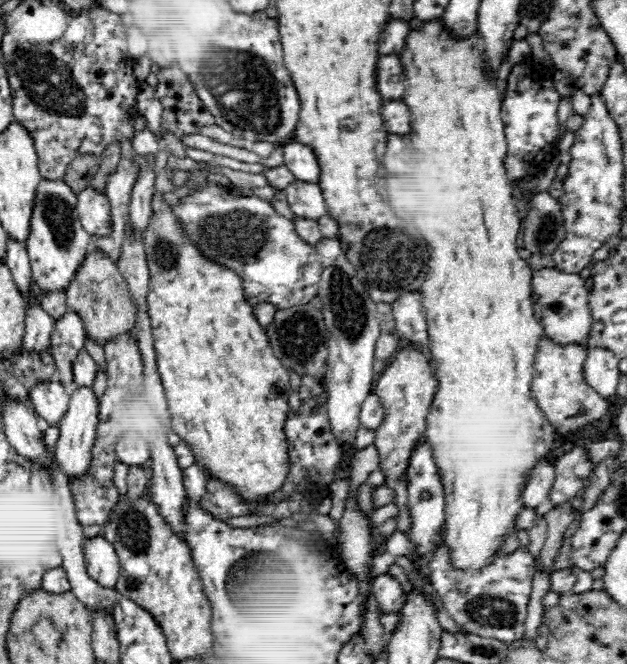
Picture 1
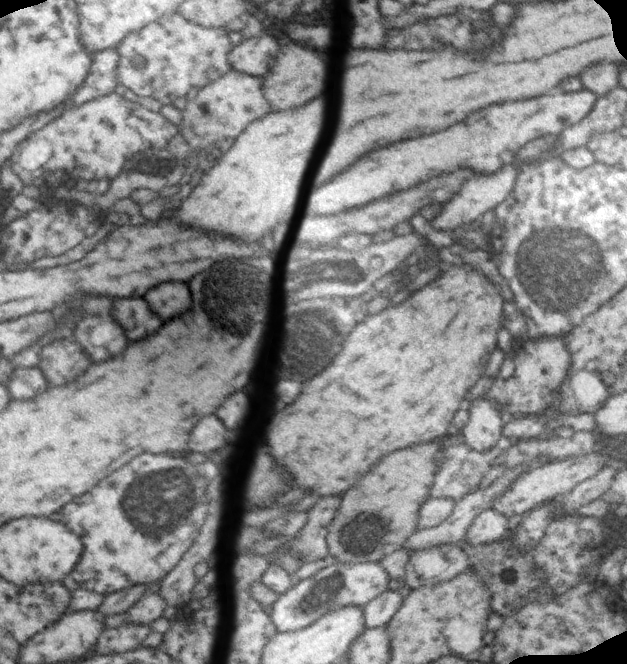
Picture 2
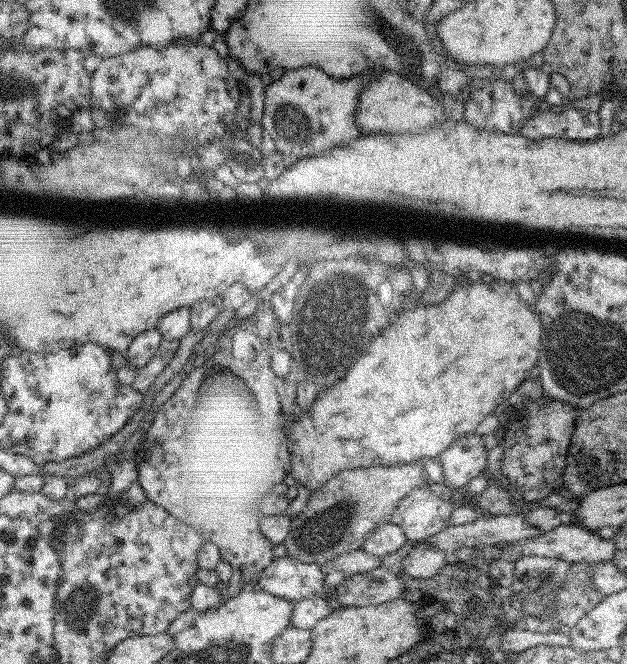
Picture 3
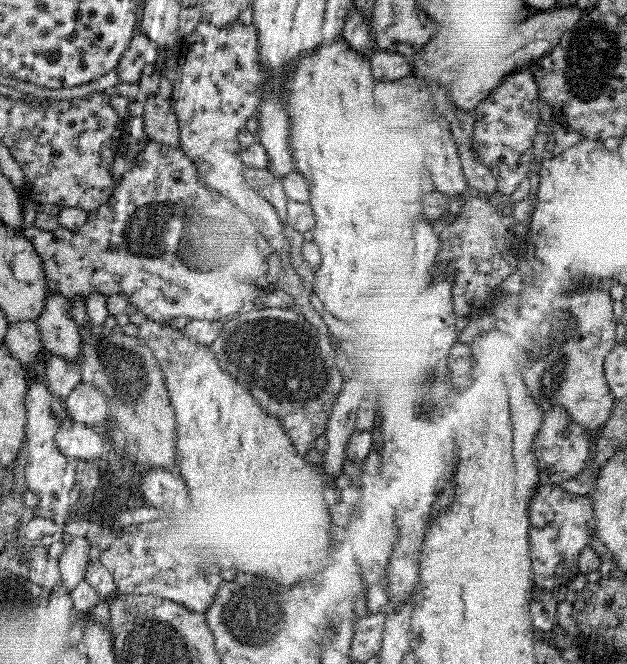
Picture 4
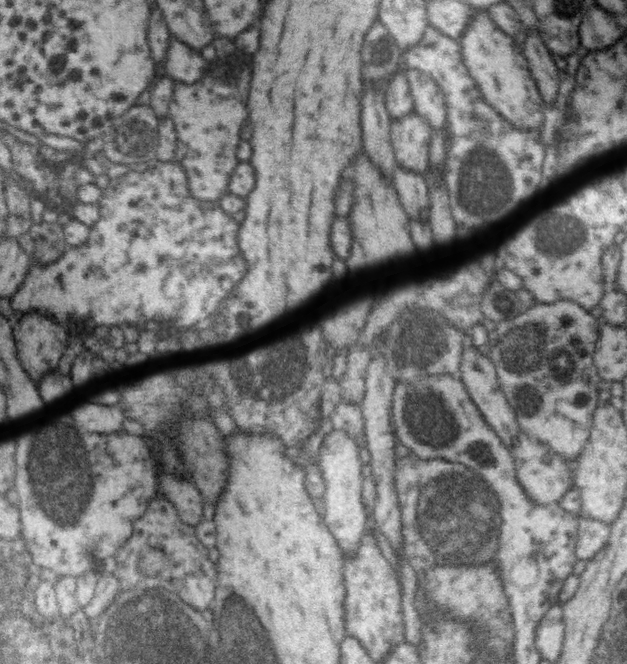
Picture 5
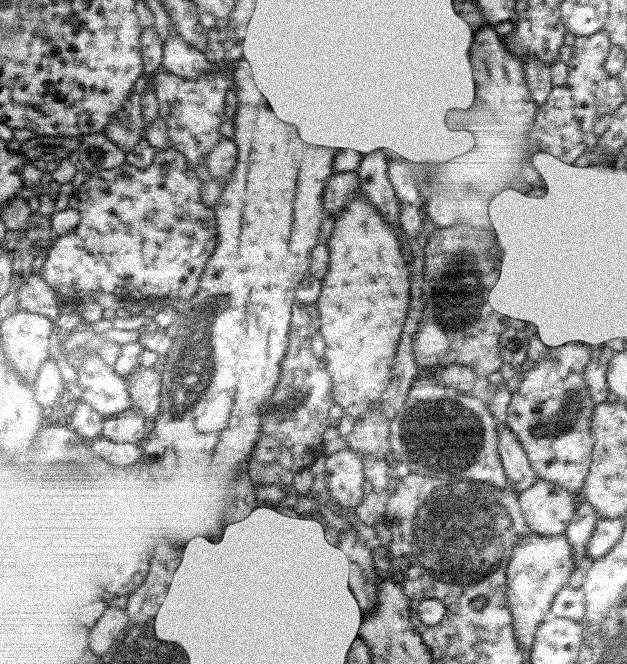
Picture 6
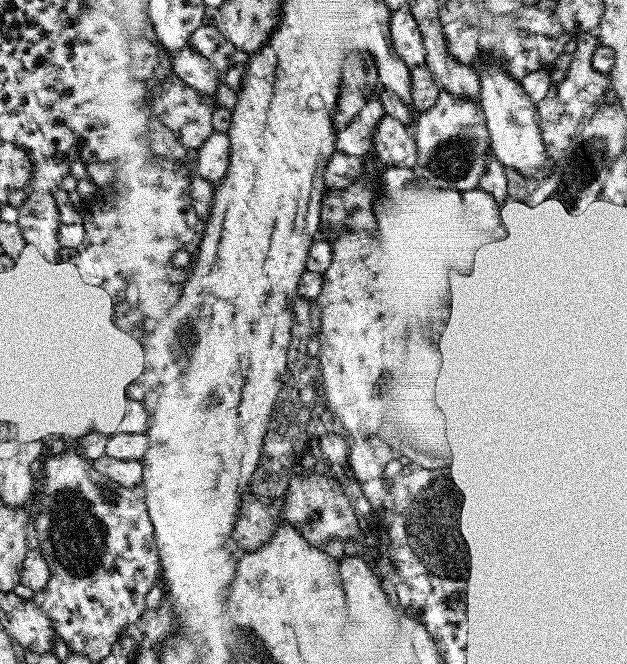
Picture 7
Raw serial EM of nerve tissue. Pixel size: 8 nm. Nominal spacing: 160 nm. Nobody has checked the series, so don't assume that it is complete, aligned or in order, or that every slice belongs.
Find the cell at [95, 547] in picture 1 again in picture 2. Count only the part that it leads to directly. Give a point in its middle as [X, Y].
[620, 414]

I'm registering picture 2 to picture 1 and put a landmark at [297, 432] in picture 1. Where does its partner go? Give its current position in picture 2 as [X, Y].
[397, 302]

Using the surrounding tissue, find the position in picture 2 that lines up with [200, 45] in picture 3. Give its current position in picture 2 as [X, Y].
[109, 89]

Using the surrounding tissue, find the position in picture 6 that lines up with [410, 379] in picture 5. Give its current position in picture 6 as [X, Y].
[423, 408]

